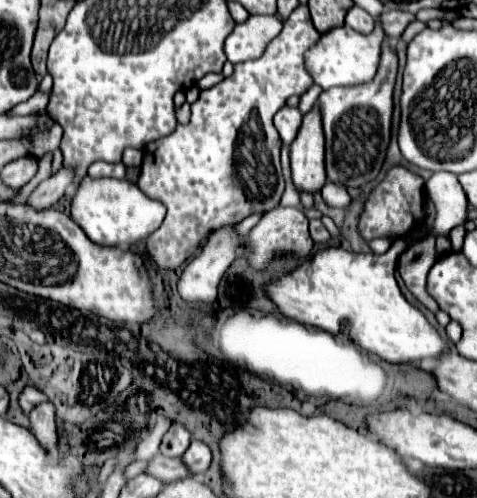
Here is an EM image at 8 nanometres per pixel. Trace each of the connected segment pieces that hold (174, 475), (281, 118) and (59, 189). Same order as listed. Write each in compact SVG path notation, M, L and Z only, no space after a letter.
M156 454L148 462L144 472L154 476L154 478L162 478L162 482L174 482L178 478L186 478L188 476L188 470L186 470L186 466L182 464L180 458L166 458L162 454Z
M282 106L276 116L274 116L274 126L280 132L280 138L286 146L292 144L294 136L298 134L298 128L302 124L302 114L298 108L290 108L290 106Z
M62 166L56 174L52 174L50 178L42 180L36 186L36 190L28 198L28 204L40 210L50 208L64 196L66 188L72 186L72 182L74 182L74 170L66 170L66 166Z

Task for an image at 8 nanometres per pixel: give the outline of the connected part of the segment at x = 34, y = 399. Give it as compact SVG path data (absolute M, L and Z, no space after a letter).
M26 386L24 388L24 392L20 394L20 406L22 406L22 410L24 412L30 412L34 406L38 406L38 404L42 404L42 402L46 402L48 398L46 398L46 394L42 394L38 388L34 388L34 386Z

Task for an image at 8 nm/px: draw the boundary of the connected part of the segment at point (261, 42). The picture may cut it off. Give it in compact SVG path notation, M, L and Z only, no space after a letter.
M250 16L246 22L236 24L226 38L226 56L232 64L260 58L266 44L278 36L282 20L278 16Z

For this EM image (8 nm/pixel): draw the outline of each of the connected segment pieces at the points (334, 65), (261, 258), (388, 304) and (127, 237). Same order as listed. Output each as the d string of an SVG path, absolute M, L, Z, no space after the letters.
M380 16L375 22L376 28L372 34L358 34L356 30L350 30L350 26L338 26L328 30L326 34L320 34L320 40L306 52L306 70L322 90L334 86L354 86L370 82L374 78L380 62L380 44L384 40Z
M274 208L270 212L266 212L262 216L262 220L254 226L254 230L250 232L248 236L248 242L246 246L252 250L250 254L244 252L244 256L250 260L250 264L258 270L266 270L268 262L274 258L276 252L282 252L282 254L292 254L300 260L308 258L310 250L312 250L312 238L308 234L308 218L304 216L302 210L298 208Z
M404 238L394 240L382 256L358 254L340 246L330 246L318 250L292 272L268 280L264 290L282 316L334 336L346 332L356 346L386 362L402 364L426 356L436 358L448 350L446 340L442 340L424 314L402 296L394 278L398 256L406 248L408 244Z
M86 178L78 184L70 202L72 220L86 232L86 236L102 246L130 246L152 234L164 220L166 208L162 202L148 198L136 184L114 178Z

